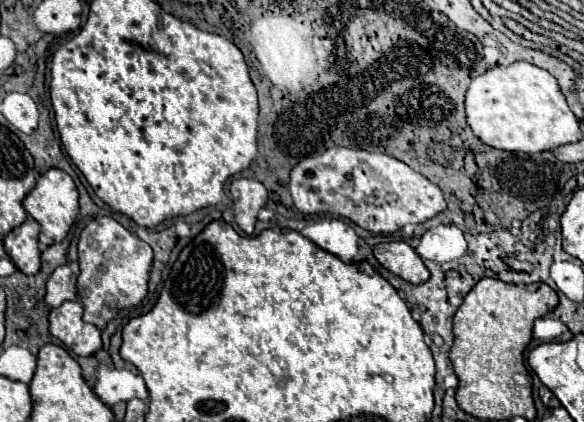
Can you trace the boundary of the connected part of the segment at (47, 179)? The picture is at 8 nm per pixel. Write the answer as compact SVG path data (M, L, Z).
M50 168L46 174L40 176L34 190L26 196L24 208L40 224L40 242L42 244L50 246L50 244L62 242L78 216L78 190L76 190L74 180L64 170Z

